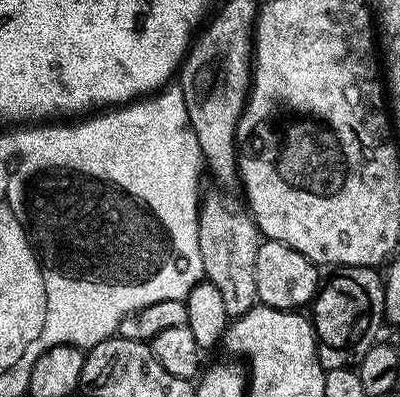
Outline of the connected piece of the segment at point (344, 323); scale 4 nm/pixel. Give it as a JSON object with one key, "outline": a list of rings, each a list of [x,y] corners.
{"outline":[[[343,267],[330,280],[323,282],[318,288],[317,295],[312,300],[314,315],[314,333],[318,337],[318,356],[320,365],[326,371],[354,367],[368,353],[368,349],[379,338],[378,330],[384,327],[384,279],[372,267]]]}

